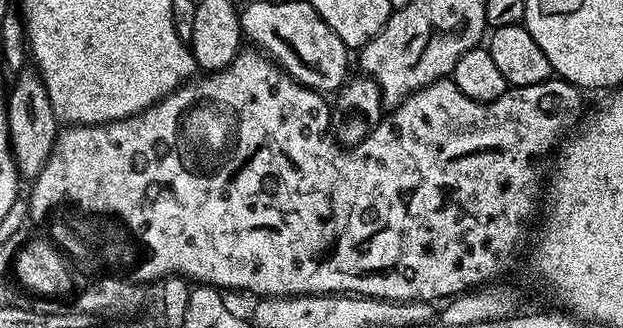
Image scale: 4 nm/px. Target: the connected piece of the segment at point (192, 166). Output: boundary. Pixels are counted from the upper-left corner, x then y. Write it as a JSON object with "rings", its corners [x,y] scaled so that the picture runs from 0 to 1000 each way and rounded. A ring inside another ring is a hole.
{"rings":[[[392,146],[363,207],[327,220],[297,247],[258,311],[249,311],[231,345],[217,348],[213,360],[167,372],[162,384],[104,381],[91,405],[90,436],[74,500],[50,558],[51,595],[43,595],[42,604],[45,649],[53,668],[69,671],[83,616],[106,616],[146,652],[178,652],[210,701],[226,701],[231,738],[238,738],[238,762],[244,762],[238,811],[225,823],[225,835],[231,835],[231,866],[250,866],[273,835],[286,835],[315,866],[358,878],[361,887],[400,884],[409,902],[563,896],[586,909],[616,909],[623,921],[693,927],[698,924],[698,909],[717,915],[746,884],[762,884],[807,838],[803,832],[820,805],[822,784],[846,732],[854,662],[859,652],[862,662],[870,570],[876,555],[873,479],[886,454],[888,466],[900,424],[926,381],[933,357],[931,332],[937,323],[936,296],[939,290],[931,265],[888,232],[864,256],[817,262],[806,280],[806,293],[790,311],[769,311],[754,305],[754,293],[748,293],[748,280],[742,280],[732,250],[705,238],[665,280],[650,311],[628,326],[578,436],[554,451],[530,415],[530,323],[525,308],[520,314],[522,290],[515,277],[474,250],[429,165],[409,146]]]}

